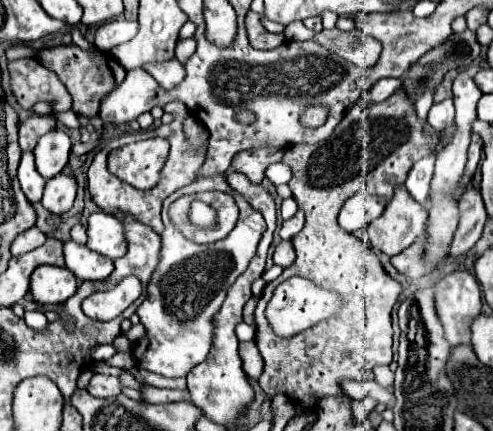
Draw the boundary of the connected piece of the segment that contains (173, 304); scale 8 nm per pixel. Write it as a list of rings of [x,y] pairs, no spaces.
[[[239,192],[231,196],[241,210],[239,220],[229,236],[215,244],[195,244],[187,240],[179,230],[171,228],[169,222],[165,222],[165,232],[161,234],[161,260],[147,286],[147,298],[137,308],[147,336],[143,338],[145,342],[139,340],[135,344],[133,356],[137,364],[149,372],[157,372],[161,376],[187,376],[191,368],[209,356],[215,330],[213,316],[223,306],[231,284],[239,274],[245,272],[265,230],[263,216],[251,208],[245,196]]]

